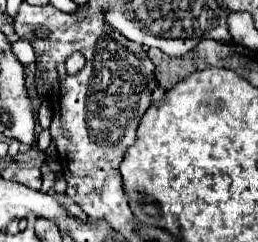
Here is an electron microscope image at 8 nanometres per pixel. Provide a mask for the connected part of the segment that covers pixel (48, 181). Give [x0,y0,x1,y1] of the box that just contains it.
[40,161,55,193]

